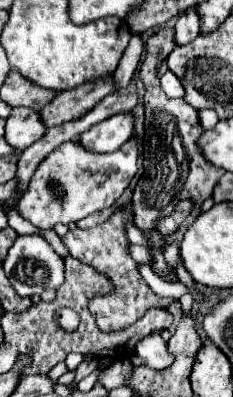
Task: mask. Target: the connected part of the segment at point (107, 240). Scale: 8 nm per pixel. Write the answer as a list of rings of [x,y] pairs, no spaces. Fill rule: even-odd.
[[[122,208],[108,222],[104,222],[100,226],[88,228],[88,230],[76,228],[74,232],[68,232],[62,238],[64,246],[68,248],[68,252],[74,258],[78,258],[82,264],[90,264],[96,272],[108,276],[108,280],[112,282],[114,290],[110,290],[108,294],[96,294],[88,302],[88,310],[94,316],[94,320],[102,332],[124,330],[124,328],[132,326],[136,320],[140,320],[150,308],[168,308],[172,302],[170,298],[158,298],[150,290],[150,286],[144,282],[144,278],[140,276],[136,262],[128,254],[128,240],[124,234],[124,224],[128,224],[128,222],[132,222],[132,214],[126,208]]]

